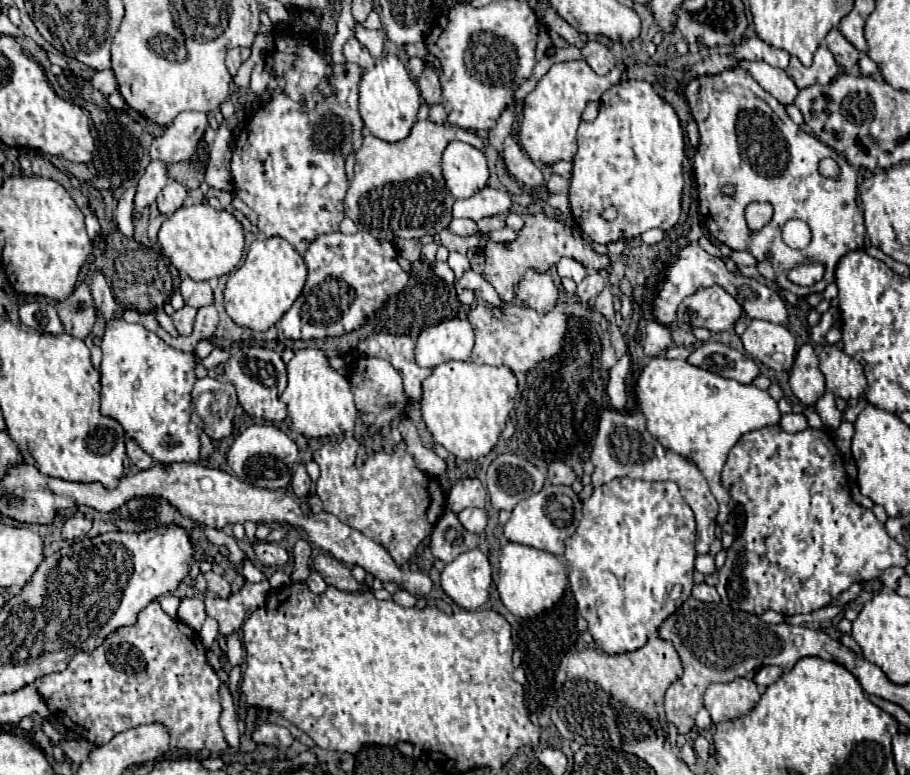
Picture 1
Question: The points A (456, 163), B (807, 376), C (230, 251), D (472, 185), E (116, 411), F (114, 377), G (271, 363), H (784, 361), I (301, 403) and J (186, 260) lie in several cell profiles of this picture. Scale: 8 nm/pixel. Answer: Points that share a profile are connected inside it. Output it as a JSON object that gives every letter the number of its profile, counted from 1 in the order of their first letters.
{"A":1,"B":2,"C":3,"D":1,"E":4,"F":4,"G":5,"H":6,"I":7,"J":3}

